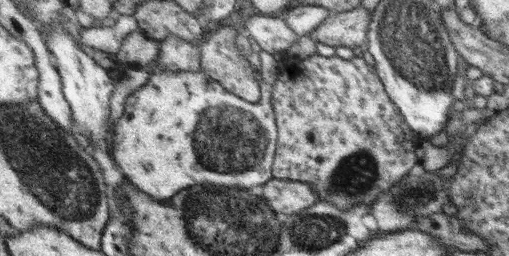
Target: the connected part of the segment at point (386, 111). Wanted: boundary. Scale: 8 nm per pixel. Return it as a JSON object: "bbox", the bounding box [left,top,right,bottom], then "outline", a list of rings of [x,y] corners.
{"bbox":[273,52,417,209],"outline":[[[318,52],[307,57],[302,56],[302,59],[296,59],[296,61],[294,61],[294,57],[286,59],[286,61],[282,61],[282,65],[280,65],[280,75],[288,73],[291,76],[286,83],[288,89],[284,91],[284,83],[282,83],[282,91],[280,91],[280,85],[276,83],[276,93],[274,93],[274,105],[276,105],[276,117],[278,117],[279,126],[279,143],[273,165],[274,178],[311,183],[314,191],[319,195],[320,202],[328,201],[332,205],[339,206],[340,209],[351,209],[353,205],[377,201],[380,195],[388,193],[388,190],[408,173],[408,169],[417,163],[416,155],[414,155],[414,139],[416,139],[414,132],[408,129],[407,122],[403,120],[403,114],[399,112],[398,106],[388,97],[383,78],[379,76],[375,66],[368,65],[362,57],[354,56],[346,61],[346,59],[337,56],[324,57]]]}

